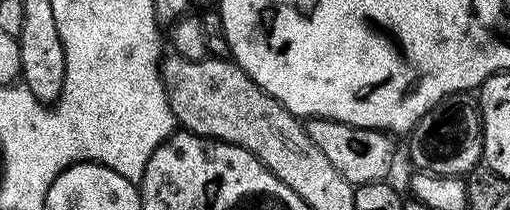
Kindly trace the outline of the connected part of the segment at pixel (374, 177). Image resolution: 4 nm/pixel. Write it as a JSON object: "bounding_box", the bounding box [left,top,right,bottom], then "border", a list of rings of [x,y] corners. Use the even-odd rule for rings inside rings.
{"bounding_box":[304,118,396,185],"border":[[[309,118],[304,123],[304,132],[326,153],[326,161],[346,177],[346,181],[353,185],[361,183],[378,183],[389,178],[392,171],[392,158],[396,155],[393,136],[387,131],[375,131],[369,127],[355,127],[339,123],[333,119]]]}

